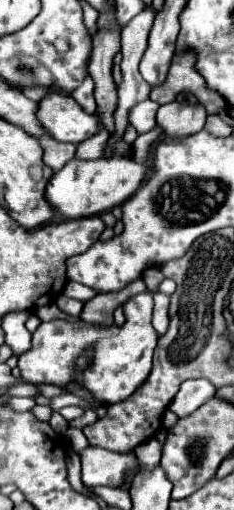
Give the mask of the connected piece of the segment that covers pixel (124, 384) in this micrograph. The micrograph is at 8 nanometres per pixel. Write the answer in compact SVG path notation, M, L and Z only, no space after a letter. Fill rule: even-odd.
M152 292L132 296L124 304L126 322L122 326L86 324L82 320L42 322L32 334L32 348L18 358L22 380L30 384L54 384L54 386L78 382L106 404L114 404L118 400L128 398L148 378L152 370L152 354L158 342L158 334L152 328L152 306L154 306ZM86 350L92 350L94 354L92 362L86 368L78 370L76 360Z

